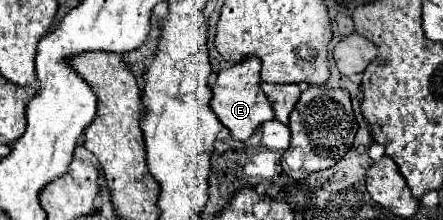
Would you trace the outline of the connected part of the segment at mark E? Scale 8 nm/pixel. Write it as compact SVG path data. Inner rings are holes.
M248 57L242 63L218 71L216 83L212 85L212 95L214 95L210 101L212 111L236 141L250 139L250 135L260 127L260 123L274 119L272 105L264 91L260 89L260 59Z

